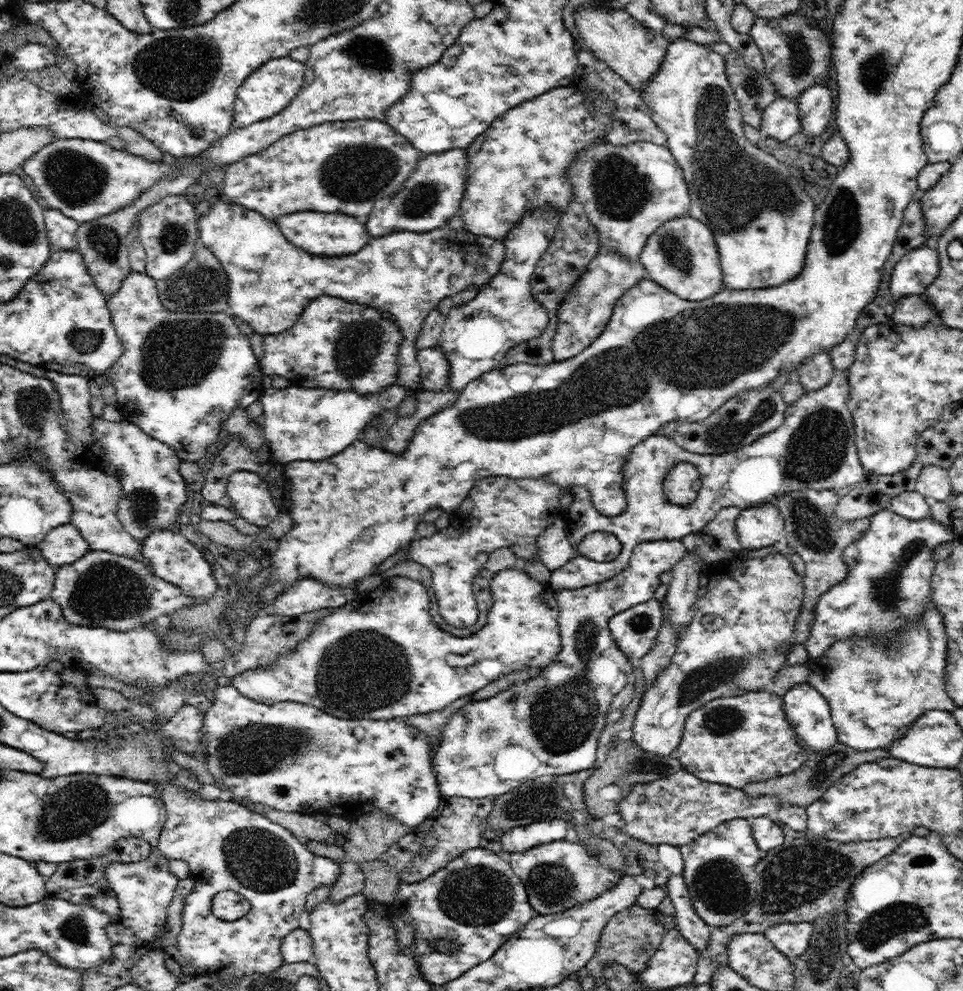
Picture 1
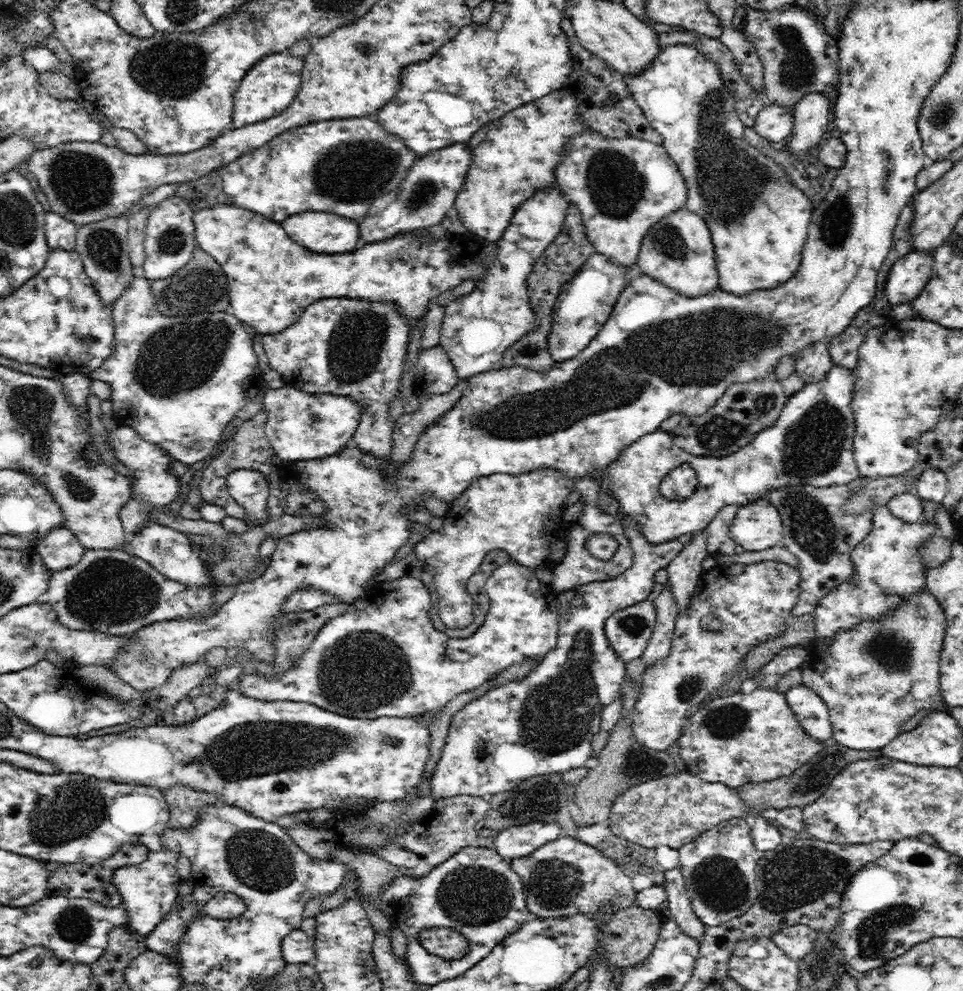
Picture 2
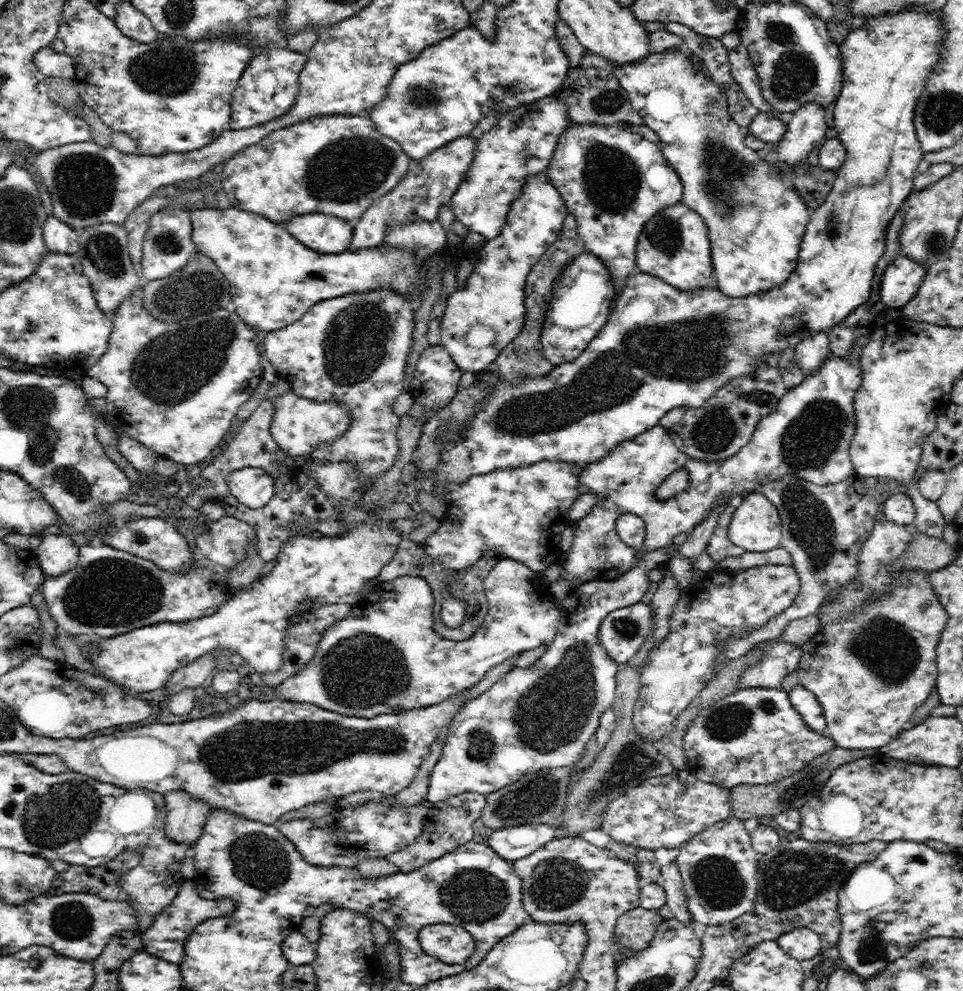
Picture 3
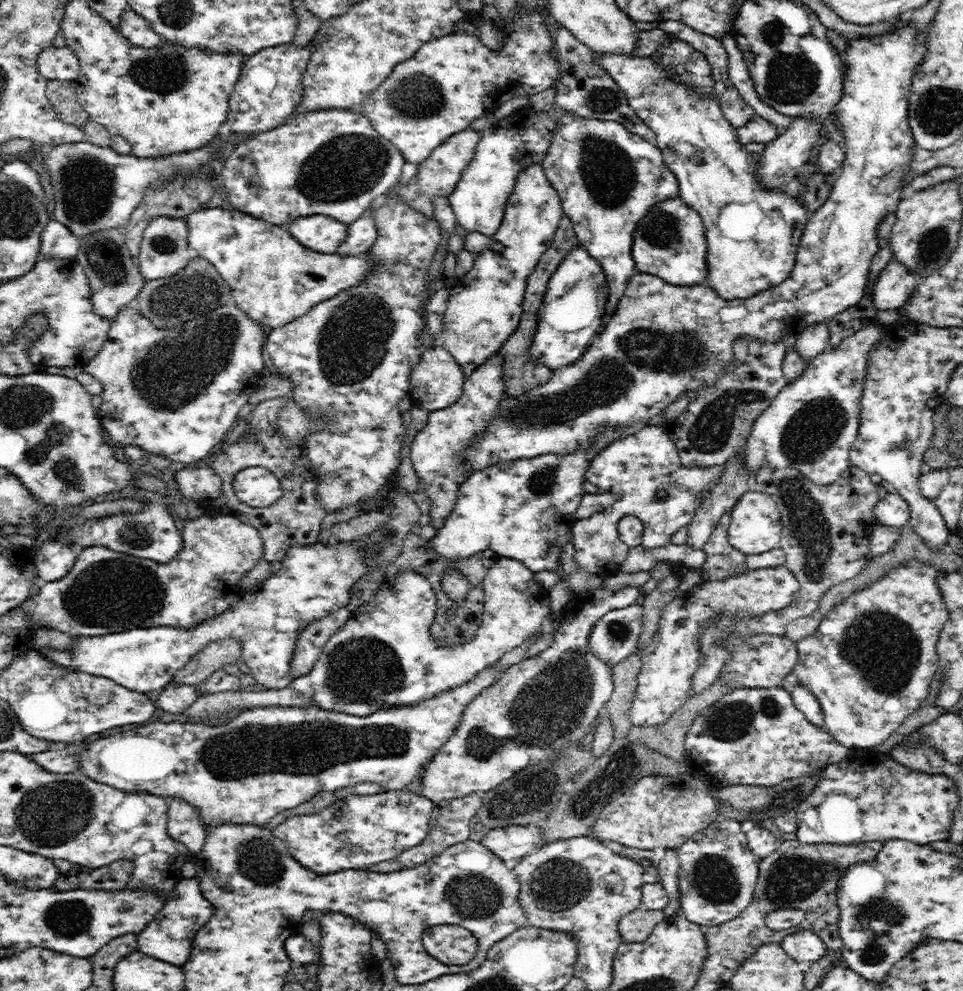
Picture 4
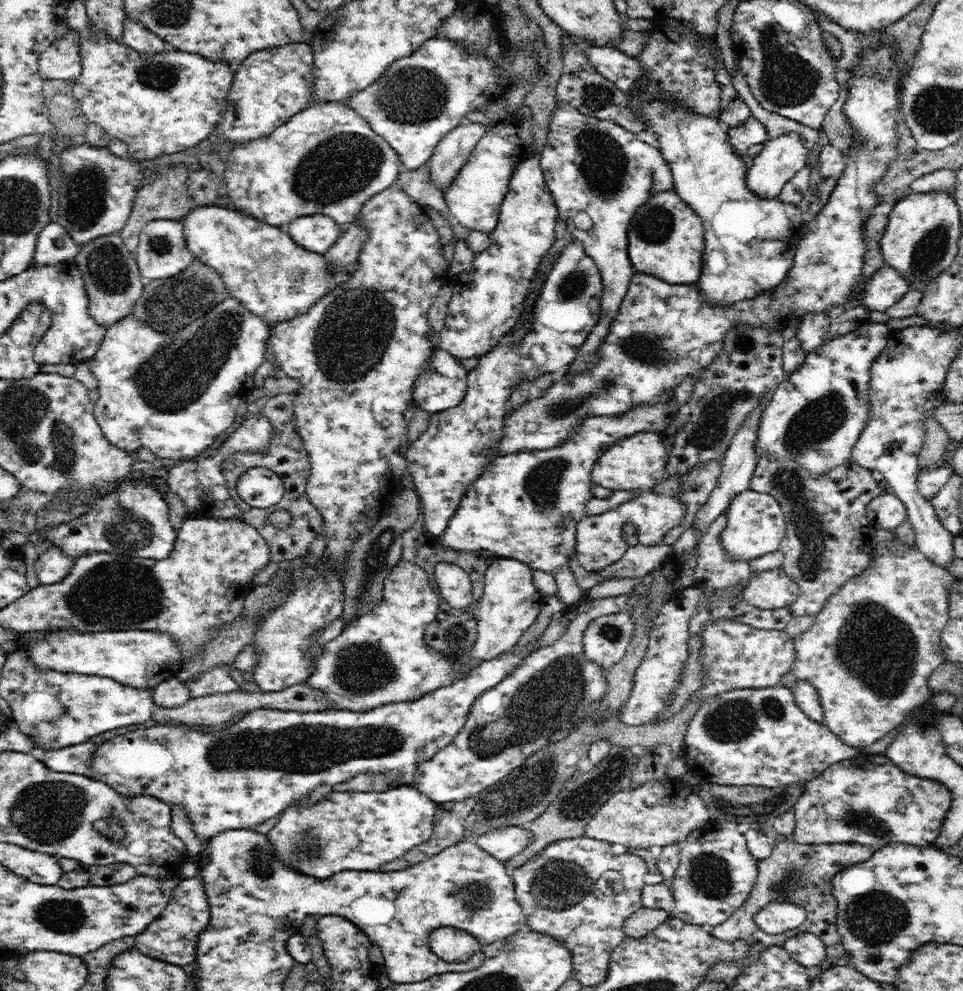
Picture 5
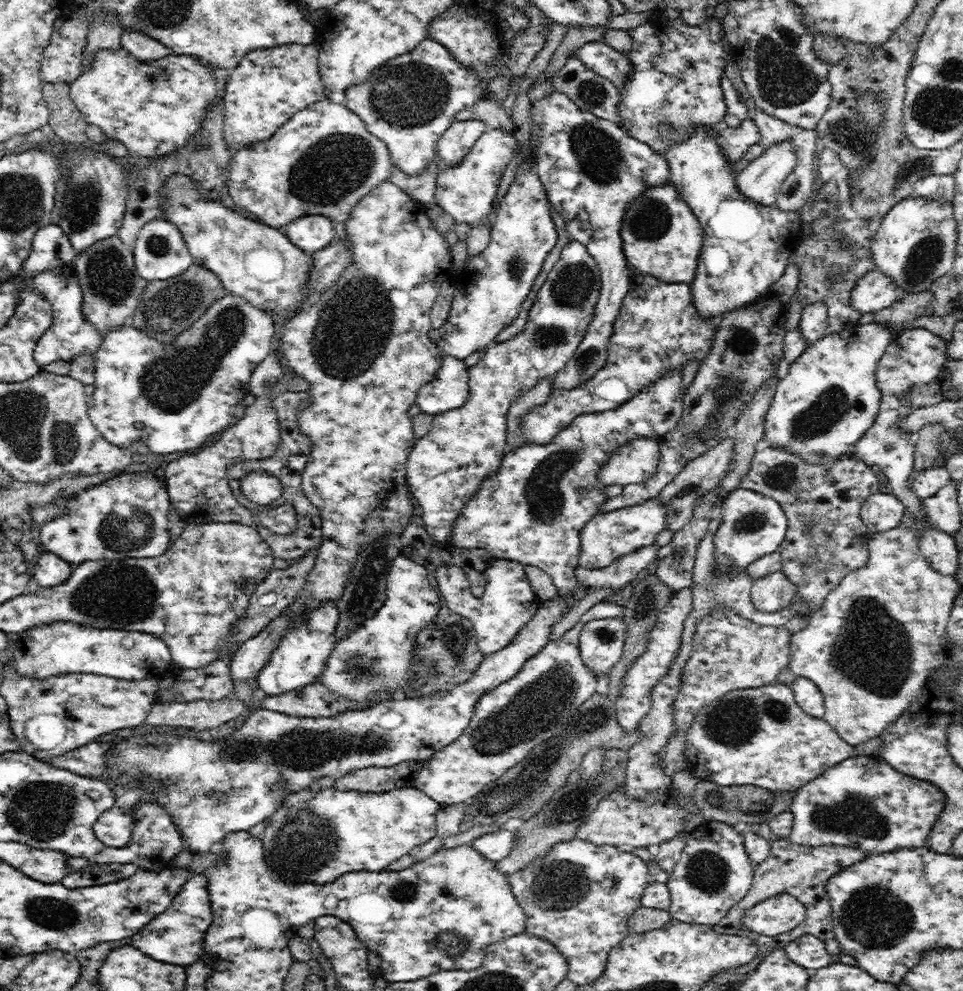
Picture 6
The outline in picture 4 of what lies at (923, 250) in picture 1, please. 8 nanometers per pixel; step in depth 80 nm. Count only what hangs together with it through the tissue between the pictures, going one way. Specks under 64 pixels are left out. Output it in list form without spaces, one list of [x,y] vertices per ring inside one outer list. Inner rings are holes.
[[[890,260],[873,283],[872,295],[878,310],[894,310],[902,307],[918,288],[920,276],[911,272],[904,264]]]

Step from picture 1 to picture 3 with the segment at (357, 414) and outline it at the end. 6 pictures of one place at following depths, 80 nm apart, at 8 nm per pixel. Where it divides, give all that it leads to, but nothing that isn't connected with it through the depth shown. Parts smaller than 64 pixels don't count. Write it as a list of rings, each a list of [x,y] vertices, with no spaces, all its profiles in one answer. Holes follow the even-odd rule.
[[[291,391],[276,396],[273,402],[272,437],[278,447],[290,456],[310,457],[310,454],[321,445],[332,445],[350,426],[350,412],[339,402],[322,402],[322,404],[316,400],[311,402],[294,395]]]

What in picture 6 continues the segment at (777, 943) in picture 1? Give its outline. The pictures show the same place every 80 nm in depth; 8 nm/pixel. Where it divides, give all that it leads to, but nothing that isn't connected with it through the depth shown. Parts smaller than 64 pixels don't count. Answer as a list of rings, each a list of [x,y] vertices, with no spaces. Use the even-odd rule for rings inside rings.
[[[805,934],[785,946],[788,958],[804,968],[824,968],[835,958],[826,951],[824,941],[814,935]]]

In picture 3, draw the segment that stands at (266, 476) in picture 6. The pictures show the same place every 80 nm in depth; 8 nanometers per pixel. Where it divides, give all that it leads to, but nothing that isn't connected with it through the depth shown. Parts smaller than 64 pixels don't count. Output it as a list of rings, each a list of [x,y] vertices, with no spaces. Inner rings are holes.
[[[246,467],[230,473],[227,485],[241,504],[257,510],[266,507],[274,496],[274,478],[263,468]]]

